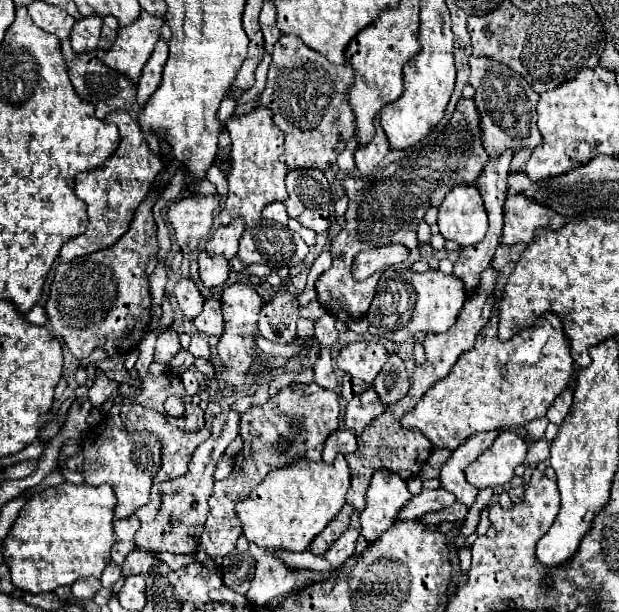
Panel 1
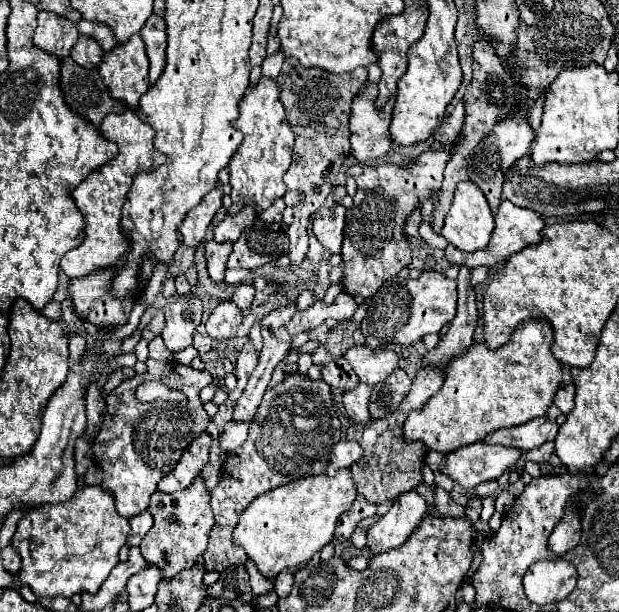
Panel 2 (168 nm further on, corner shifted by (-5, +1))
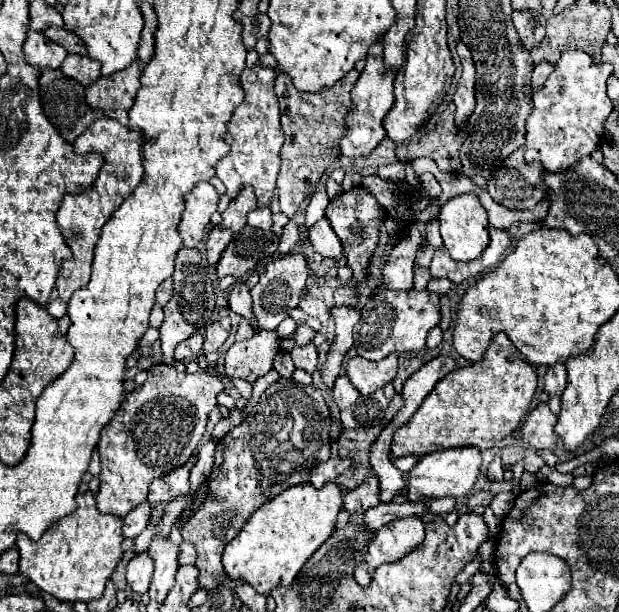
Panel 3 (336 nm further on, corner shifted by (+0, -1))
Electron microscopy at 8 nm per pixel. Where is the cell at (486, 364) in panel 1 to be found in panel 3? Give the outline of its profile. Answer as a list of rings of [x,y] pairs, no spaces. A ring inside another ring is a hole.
[[[498,333],[478,363],[460,367],[452,371],[452,375],[446,375],[444,379],[440,379],[440,383],[436,383],[434,391],[418,407],[416,415],[412,415],[412,419],[396,431],[390,451],[394,457],[404,457],[404,455],[426,455],[452,447],[476,447],[480,451],[496,447],[504,437],[508,437],[518,427],[522,415],[528,411],[528,405],[536,391],[536,381],[538,381],[536,369],[522,359],[514,359],[512,341],[508,341],[504,333]]]

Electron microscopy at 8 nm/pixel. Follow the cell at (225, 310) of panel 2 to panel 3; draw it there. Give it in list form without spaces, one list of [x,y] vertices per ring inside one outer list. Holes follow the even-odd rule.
[[[224,317],[206,329],[206,339],[204,339],[204,353],[212,353],[224,345],[224,341],[230,335],[230,319]]]

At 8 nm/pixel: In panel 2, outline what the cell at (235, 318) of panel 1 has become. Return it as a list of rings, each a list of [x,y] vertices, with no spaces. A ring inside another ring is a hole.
[[[237,285],[231,299],[239,305],[239,309],[249,309],[253,303],[253,295],[255,295],[253,285]]]

